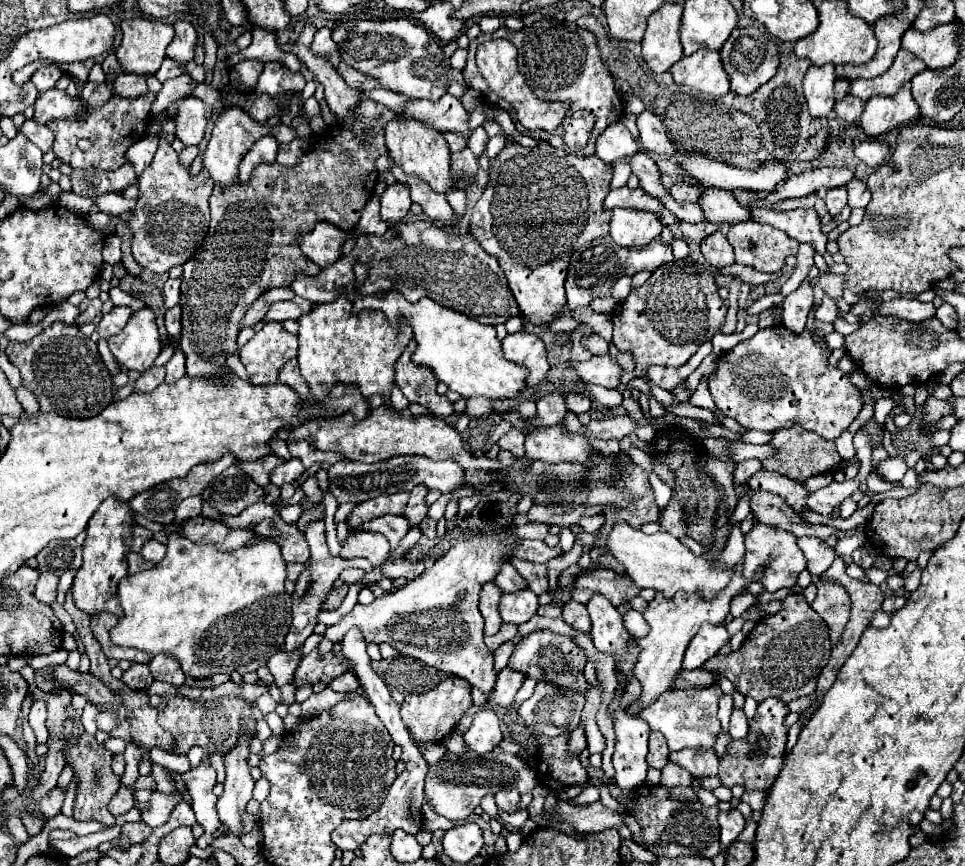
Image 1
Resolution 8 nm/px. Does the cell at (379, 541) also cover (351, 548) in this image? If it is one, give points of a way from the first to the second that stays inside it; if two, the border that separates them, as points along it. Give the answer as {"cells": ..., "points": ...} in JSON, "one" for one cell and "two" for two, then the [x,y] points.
{"cells":"one","points":[[365,544]]}

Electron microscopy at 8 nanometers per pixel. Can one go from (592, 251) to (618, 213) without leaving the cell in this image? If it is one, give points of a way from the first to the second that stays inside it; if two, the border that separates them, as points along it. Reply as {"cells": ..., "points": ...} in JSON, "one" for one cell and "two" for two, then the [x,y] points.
{"cells":"two","points":[[609,233],[617,246],[635,248],[647,246],[657,236],[660,236]]}

